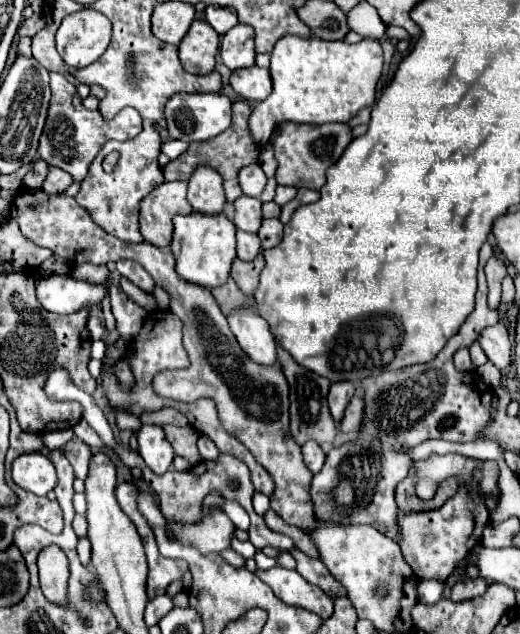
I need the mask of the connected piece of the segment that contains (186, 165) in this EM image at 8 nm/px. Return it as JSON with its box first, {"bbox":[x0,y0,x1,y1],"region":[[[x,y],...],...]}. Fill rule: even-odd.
{"bbox":[164,100,260,204],"region":[[[240,100],[240,102],[234,102],[232,104],[232,124],[226,132],[222,132],[218,138],[210,138],[206,142],[190,142],[188,144],[188,150],[184,154],[180,154],[176,160],[170,160],[166,166],[164,166],[164,178],[166,182],[172,182],[172,180],[182,180],[182,182],[188,182],[192,170],[200,164],[206,164],[206,166],[212,166],[214,170],[218,170],[224,178],[224,188],[226,188],[226,202],[232,204],[236,198],[242,196],[242,188],[238,184],[238,172],[248,166],[248,164],[256,164],[258,158],[260,158],[260,148],[258,144],[252,140],[250,136],[250,128],[248,128],[248,116],[250,116],[252,108]]]}

